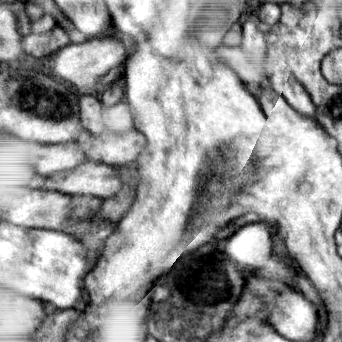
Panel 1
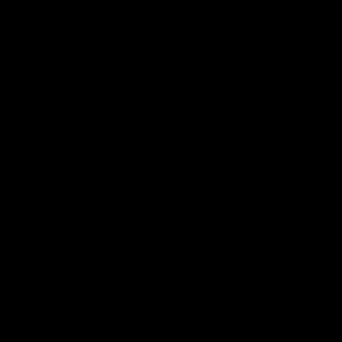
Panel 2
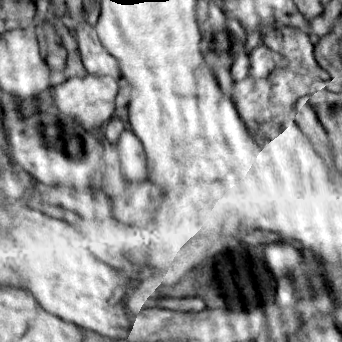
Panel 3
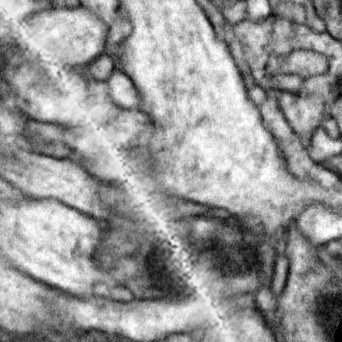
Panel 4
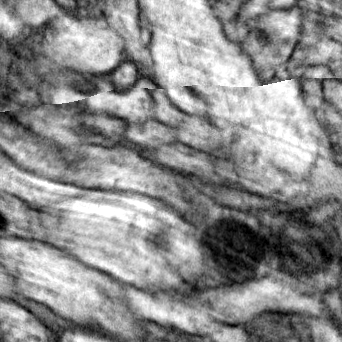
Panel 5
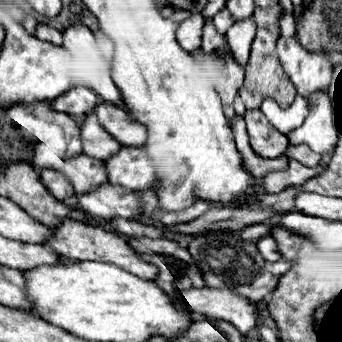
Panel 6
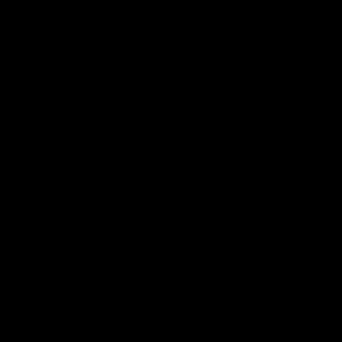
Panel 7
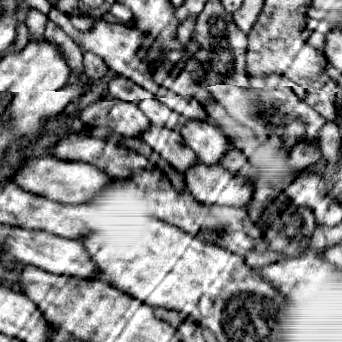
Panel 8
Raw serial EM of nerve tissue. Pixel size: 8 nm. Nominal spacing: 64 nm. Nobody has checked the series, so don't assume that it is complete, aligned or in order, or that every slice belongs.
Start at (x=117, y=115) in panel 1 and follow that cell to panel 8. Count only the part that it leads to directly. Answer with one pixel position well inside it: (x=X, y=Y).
(x=121, y=87)

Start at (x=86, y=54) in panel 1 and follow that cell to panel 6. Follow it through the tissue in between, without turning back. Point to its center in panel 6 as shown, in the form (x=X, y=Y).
(x=28, y=71)

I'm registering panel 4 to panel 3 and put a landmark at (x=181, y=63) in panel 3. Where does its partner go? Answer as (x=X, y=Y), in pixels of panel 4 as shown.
(x=174, y=0)

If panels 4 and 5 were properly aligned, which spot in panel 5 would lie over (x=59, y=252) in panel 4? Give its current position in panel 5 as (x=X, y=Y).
(x=112, y=236)

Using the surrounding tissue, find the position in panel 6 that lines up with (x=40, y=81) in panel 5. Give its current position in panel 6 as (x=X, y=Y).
(x=20, y=136)

